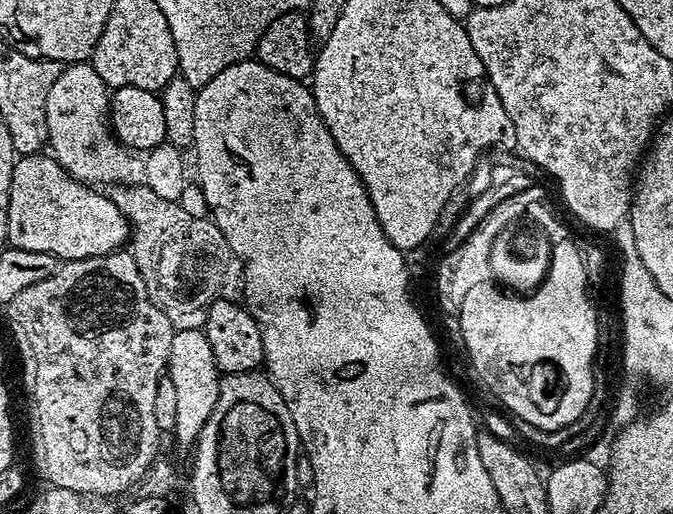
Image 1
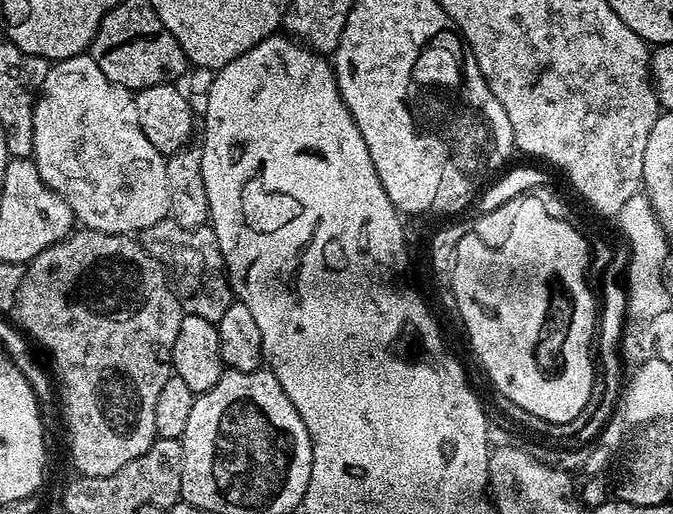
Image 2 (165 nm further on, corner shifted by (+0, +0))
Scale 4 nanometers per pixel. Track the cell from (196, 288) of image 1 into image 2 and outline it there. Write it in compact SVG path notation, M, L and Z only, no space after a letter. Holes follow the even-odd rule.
M169 218L145 228L139 233L138 239L141 246L164 265L174 281L176 295L180 297L180 307L187 315L215 322L222 318L225 308L234 303L234 293L224 266L224 255L211 227L187 228ZM216 300L220 300L220 304L216 304Z

